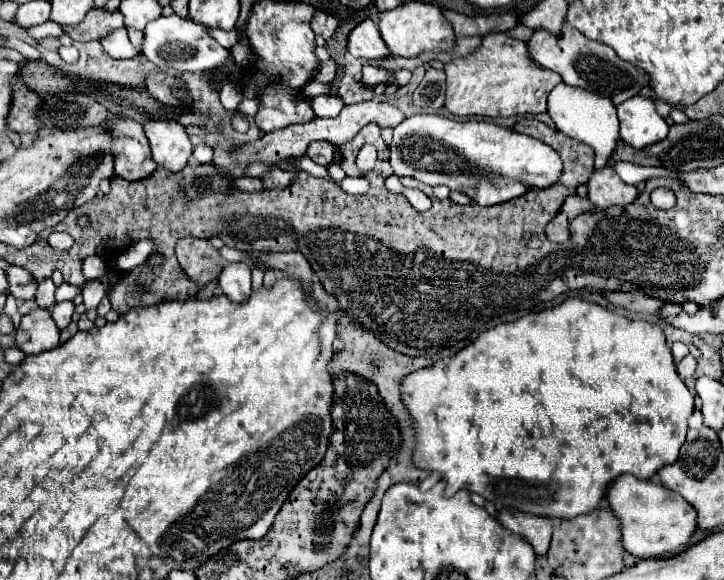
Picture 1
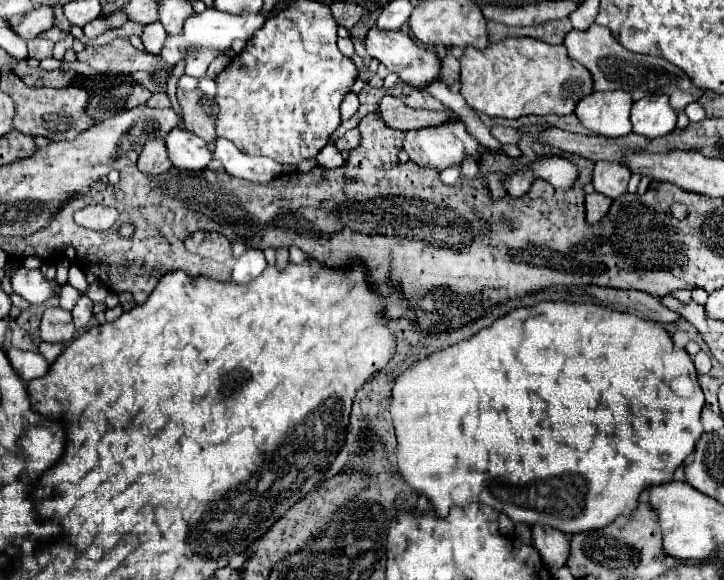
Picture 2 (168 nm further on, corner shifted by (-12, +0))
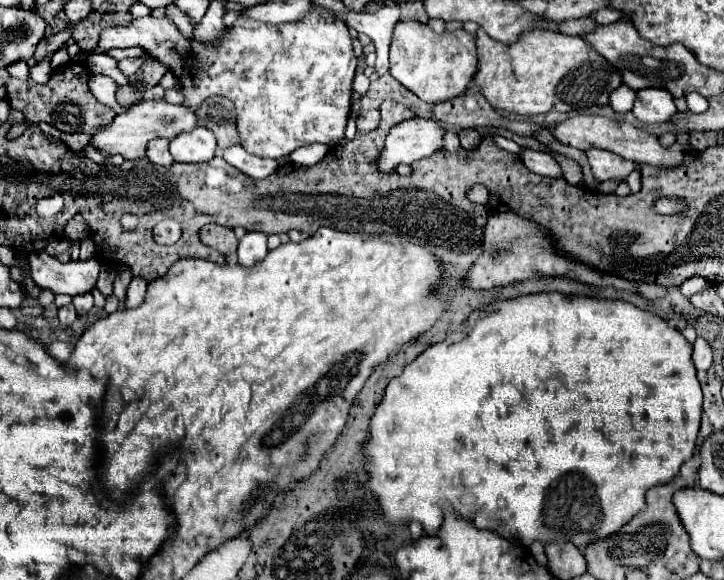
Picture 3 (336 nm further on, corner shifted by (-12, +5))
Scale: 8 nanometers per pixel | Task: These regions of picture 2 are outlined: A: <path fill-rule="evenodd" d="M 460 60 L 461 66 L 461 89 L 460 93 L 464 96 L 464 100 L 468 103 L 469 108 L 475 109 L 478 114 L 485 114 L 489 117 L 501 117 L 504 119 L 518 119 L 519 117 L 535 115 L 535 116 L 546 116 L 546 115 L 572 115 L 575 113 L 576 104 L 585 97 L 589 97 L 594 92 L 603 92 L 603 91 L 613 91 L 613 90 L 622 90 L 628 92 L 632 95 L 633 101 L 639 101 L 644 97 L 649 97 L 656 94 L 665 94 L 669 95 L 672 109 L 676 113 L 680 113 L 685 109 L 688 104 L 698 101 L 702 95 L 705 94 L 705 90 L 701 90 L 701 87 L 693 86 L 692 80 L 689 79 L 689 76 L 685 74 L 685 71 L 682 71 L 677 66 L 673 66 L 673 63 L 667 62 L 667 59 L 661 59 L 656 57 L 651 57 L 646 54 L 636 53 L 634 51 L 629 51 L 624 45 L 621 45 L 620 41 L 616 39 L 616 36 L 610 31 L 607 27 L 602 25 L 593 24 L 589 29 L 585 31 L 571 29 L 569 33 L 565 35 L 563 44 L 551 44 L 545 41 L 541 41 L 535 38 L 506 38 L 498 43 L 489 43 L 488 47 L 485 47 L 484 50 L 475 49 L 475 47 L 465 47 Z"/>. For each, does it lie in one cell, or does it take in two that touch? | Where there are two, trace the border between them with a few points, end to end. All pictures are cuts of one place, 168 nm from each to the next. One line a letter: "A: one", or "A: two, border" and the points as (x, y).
A: two, border (563, 43), (568, 56), (579, 62), (589, 72), (595, 91)

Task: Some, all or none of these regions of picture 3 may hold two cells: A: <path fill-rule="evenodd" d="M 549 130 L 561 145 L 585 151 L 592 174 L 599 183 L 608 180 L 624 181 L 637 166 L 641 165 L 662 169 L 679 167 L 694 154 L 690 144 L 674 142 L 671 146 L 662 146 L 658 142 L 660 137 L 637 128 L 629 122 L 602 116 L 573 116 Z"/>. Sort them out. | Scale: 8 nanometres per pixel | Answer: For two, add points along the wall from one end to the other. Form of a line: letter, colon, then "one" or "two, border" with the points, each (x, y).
A: two, border (584, 150), (589, 147), (608, 149), (637, 165)

